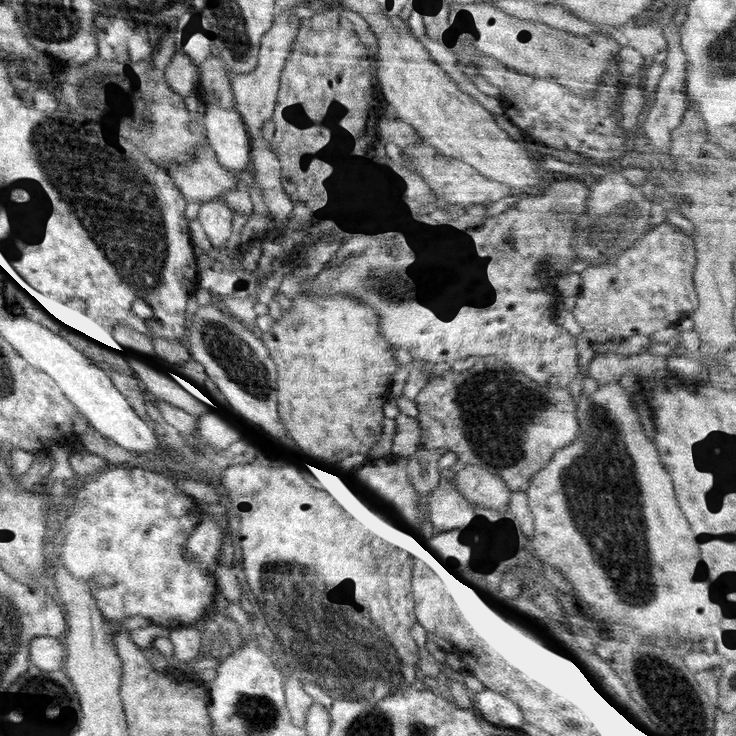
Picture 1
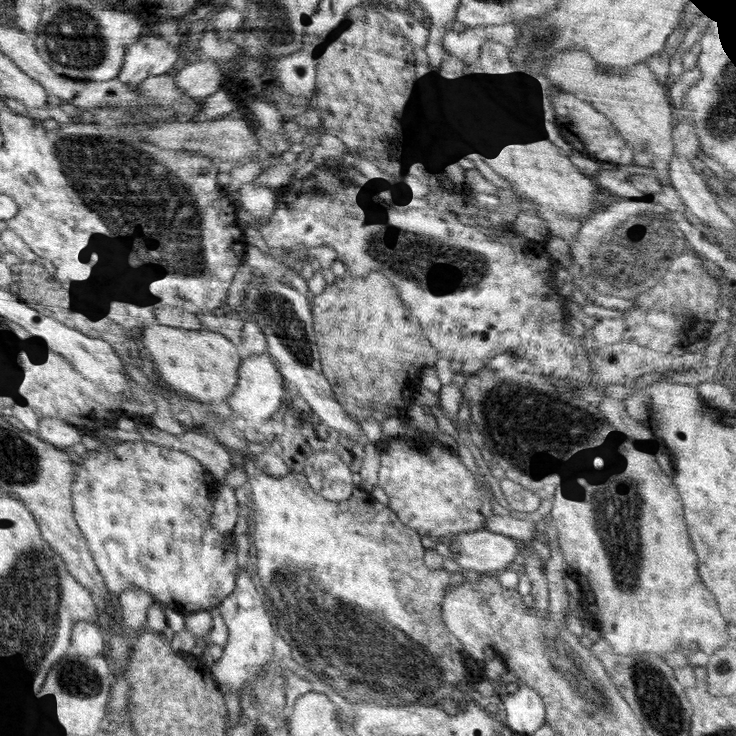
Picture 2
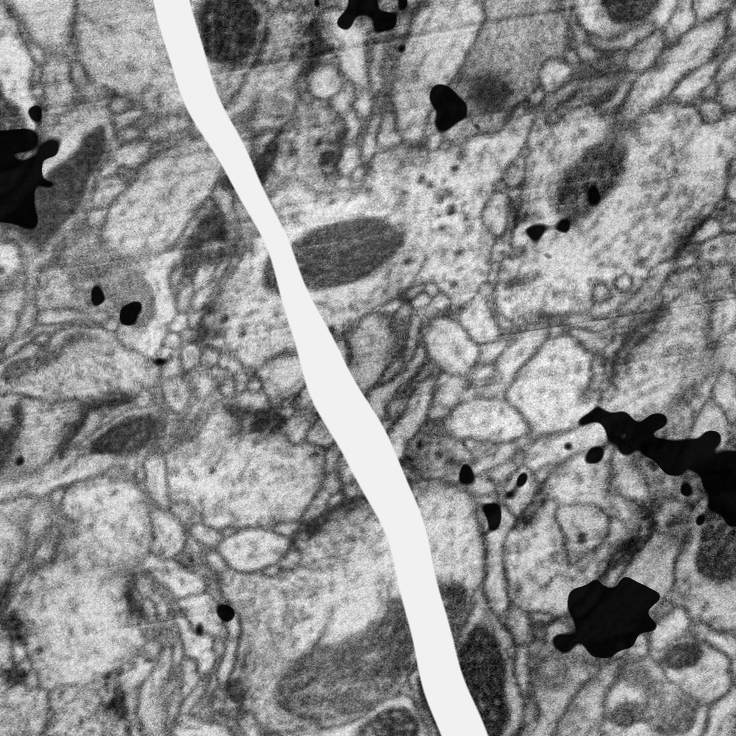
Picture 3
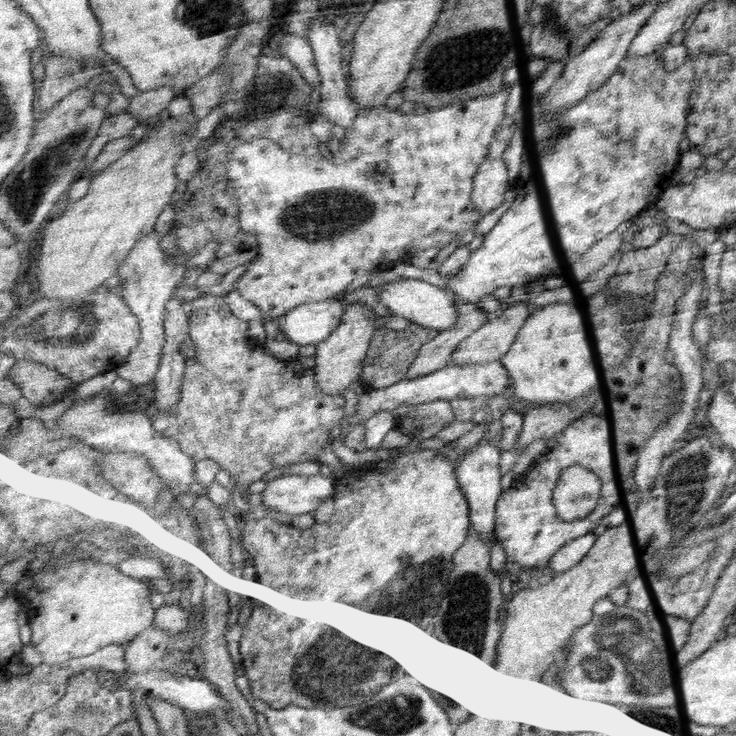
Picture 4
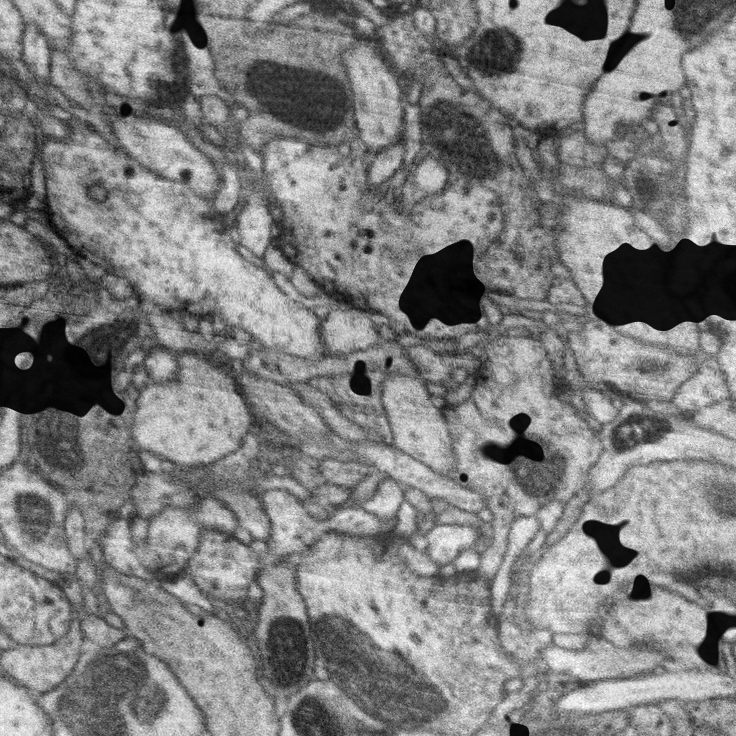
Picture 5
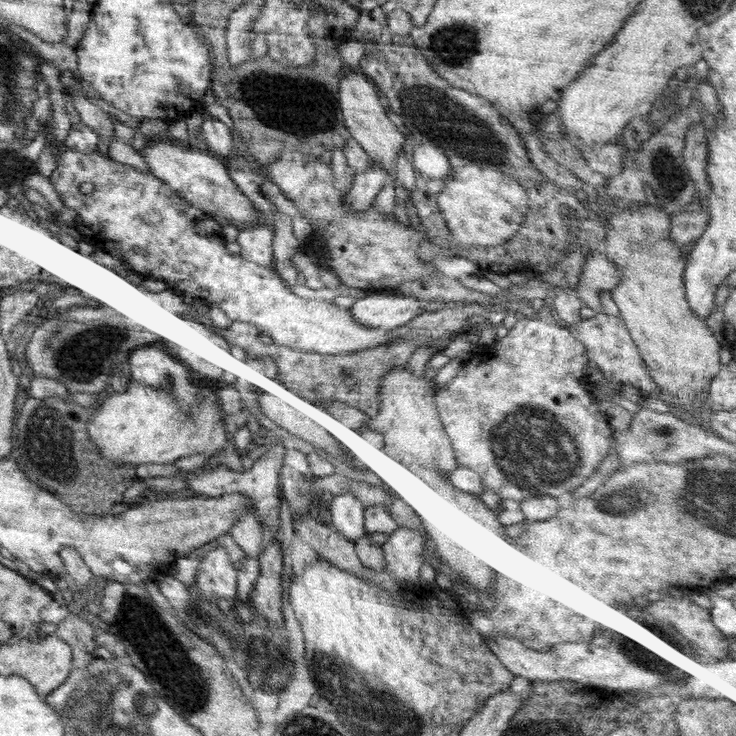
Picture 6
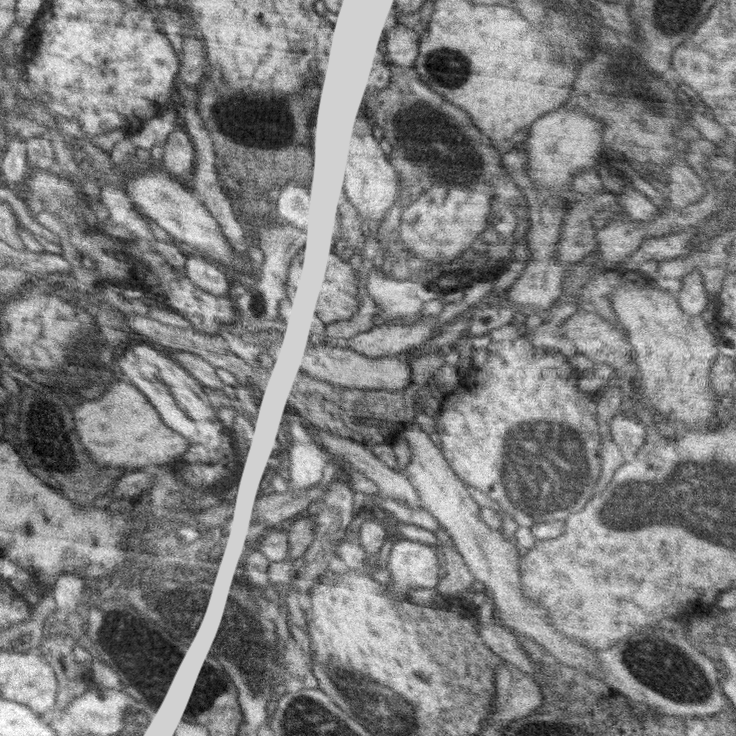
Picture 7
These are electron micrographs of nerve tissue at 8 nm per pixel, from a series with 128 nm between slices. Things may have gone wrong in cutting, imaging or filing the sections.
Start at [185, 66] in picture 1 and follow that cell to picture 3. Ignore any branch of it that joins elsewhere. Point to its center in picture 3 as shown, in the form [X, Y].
[555, 74]

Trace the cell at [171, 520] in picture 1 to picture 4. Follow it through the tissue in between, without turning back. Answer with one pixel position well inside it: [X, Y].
[526, 525]

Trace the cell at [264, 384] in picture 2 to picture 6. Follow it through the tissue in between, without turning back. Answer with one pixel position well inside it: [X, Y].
[383, 311]

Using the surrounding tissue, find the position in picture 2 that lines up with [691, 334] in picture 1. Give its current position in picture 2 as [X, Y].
[712, 362]

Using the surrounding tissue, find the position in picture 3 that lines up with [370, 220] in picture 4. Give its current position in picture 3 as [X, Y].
[384, 252]

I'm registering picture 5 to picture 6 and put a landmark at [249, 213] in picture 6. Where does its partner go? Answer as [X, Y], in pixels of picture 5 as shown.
[247, 207]

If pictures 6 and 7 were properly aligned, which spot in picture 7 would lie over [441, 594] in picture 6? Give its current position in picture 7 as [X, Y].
[458, 595]

